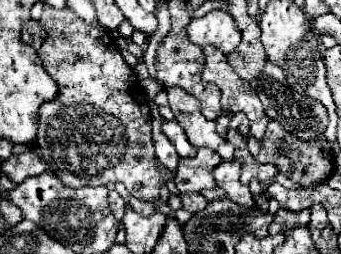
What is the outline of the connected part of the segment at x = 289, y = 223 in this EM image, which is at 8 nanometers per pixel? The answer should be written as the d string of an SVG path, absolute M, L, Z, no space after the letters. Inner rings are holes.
M278 209L278 213L274 215L274 221L268 229L270 235L276 235L276 233L286 233L298 225L308 225L310 221L310 209L306 211L298 211L298 213L286 213L286 209Z

